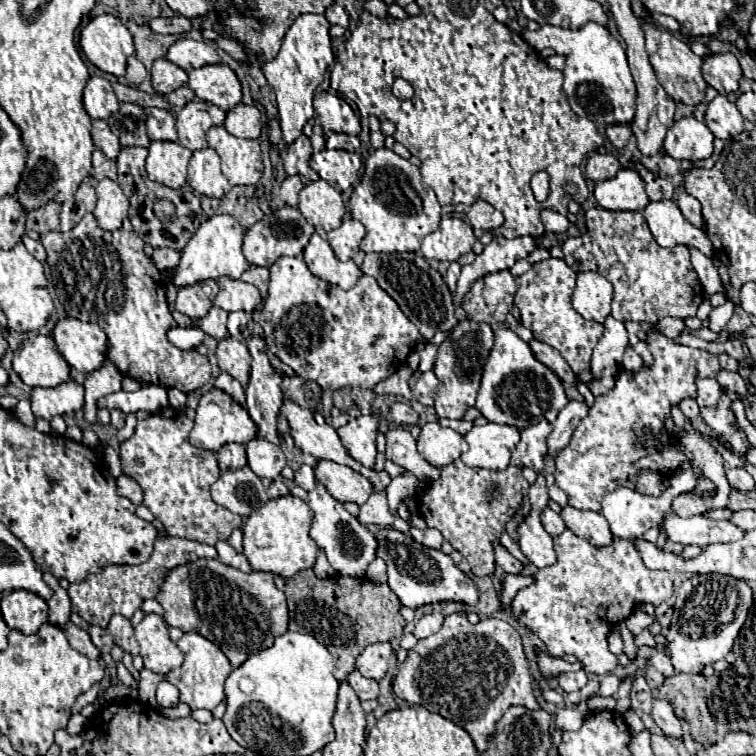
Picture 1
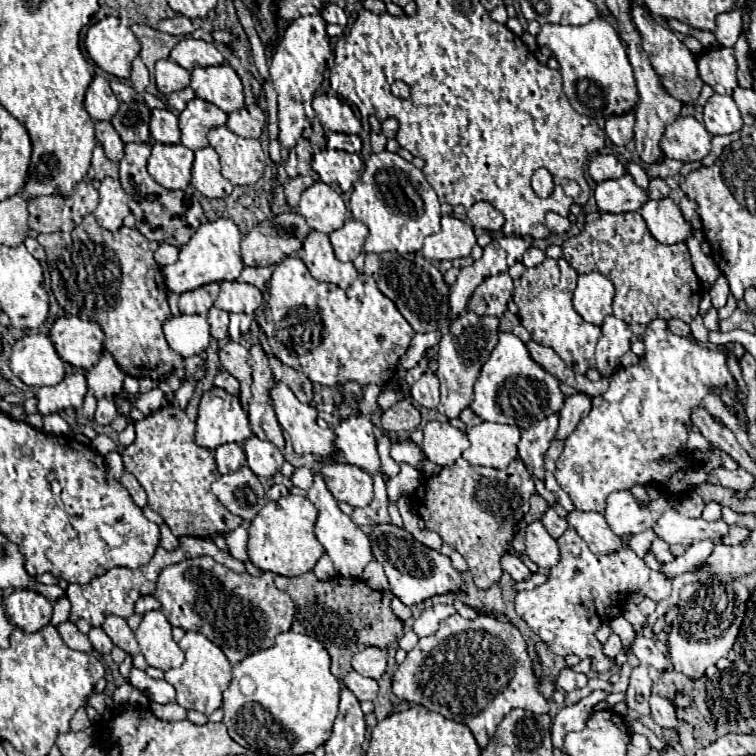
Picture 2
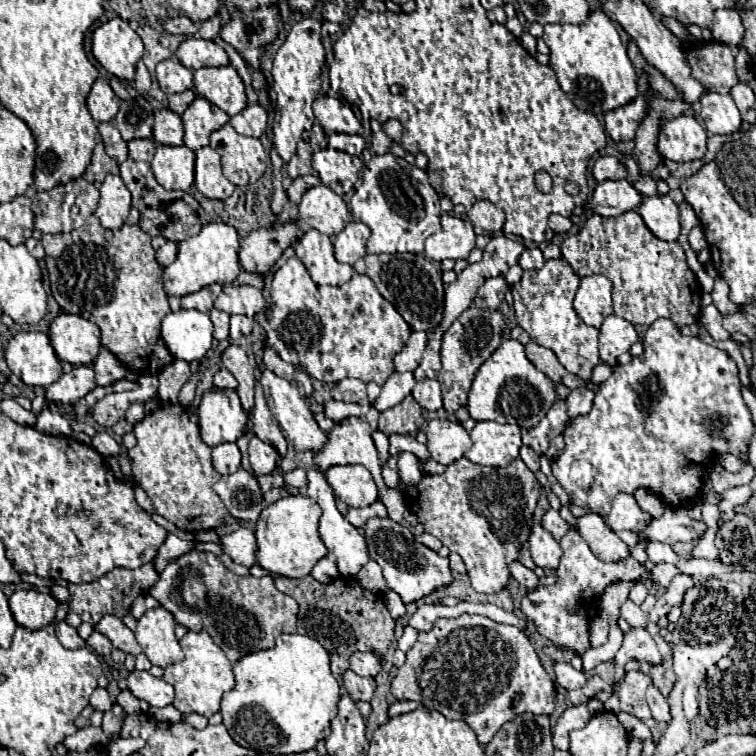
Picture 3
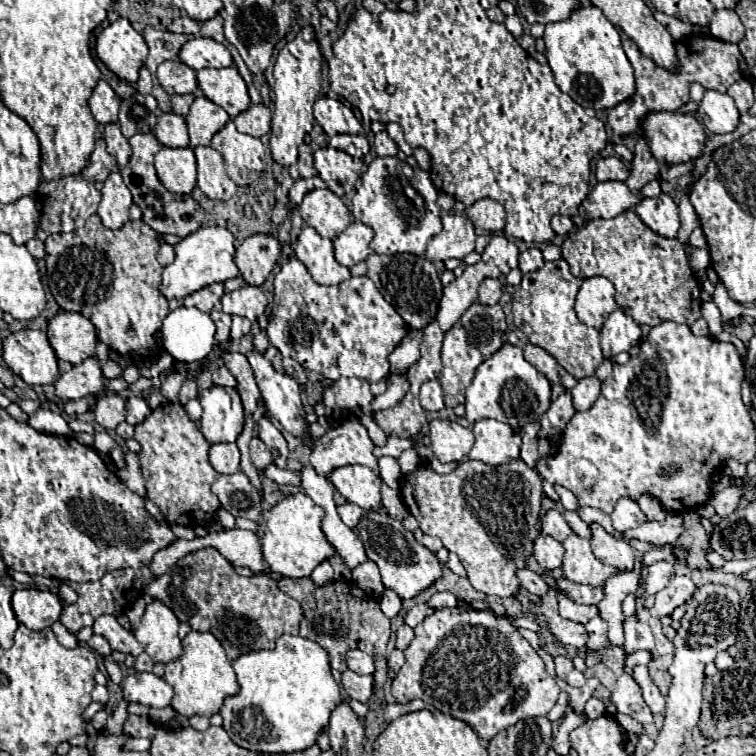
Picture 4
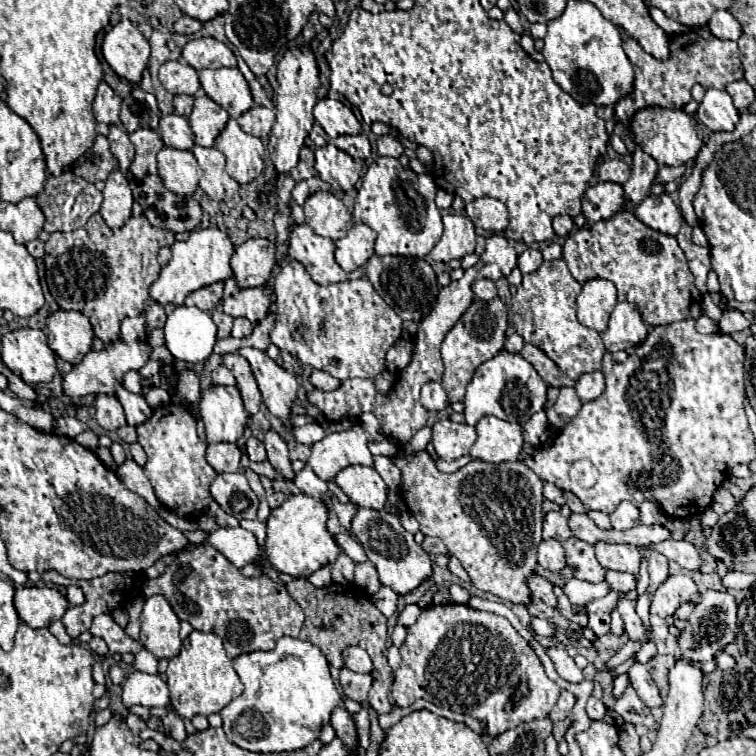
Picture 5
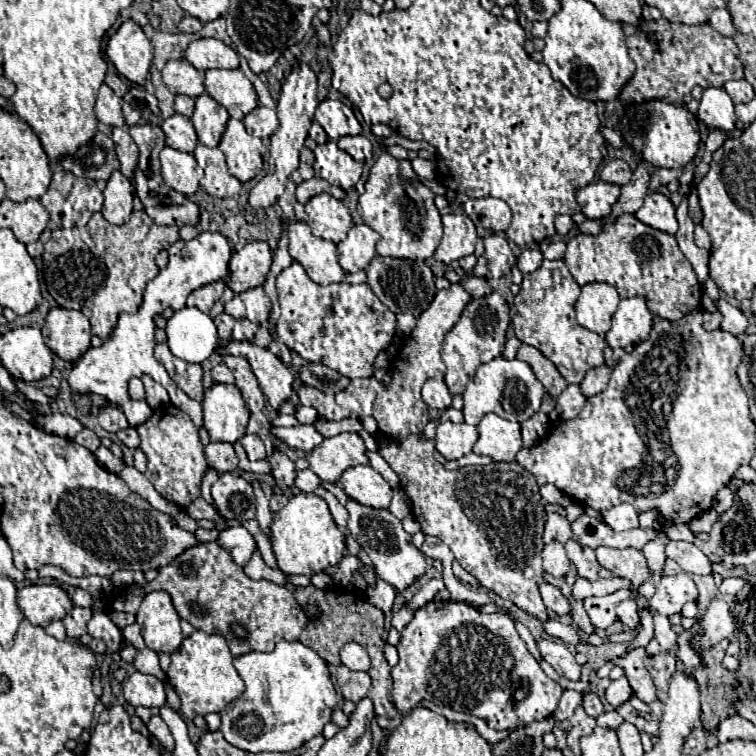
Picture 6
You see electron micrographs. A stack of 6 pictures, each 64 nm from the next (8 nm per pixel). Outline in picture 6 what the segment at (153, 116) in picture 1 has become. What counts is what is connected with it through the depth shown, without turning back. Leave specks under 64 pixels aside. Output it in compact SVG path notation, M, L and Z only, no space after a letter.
M172 114L170 118L162 120L160 128L166 134L166 144L170 148L176 148L180 152L194 152L198 138L196 138L190 118L180 116L180 114Z

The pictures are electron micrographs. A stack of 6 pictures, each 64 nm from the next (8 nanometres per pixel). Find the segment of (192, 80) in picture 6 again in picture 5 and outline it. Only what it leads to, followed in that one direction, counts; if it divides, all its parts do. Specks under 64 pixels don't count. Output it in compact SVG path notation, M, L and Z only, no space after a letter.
M174 60L174 62L164 62L160 66L160 72L158 72L160 84L170 94L190 94L190 96L194 96L200 90L198 72L192 66L180 64L180 62L182 60Z

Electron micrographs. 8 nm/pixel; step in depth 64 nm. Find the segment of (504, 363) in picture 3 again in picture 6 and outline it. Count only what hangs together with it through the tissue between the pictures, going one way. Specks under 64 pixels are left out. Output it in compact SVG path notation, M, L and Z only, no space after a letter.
M502 356L494 358L492 362L482 364L474 378L468 382L466 392L464 392L464 420L468 424L478 424L480 418L488 412L494 412L506 420L514 420L514 422L524 422L528 420L532 414L536 414L540 410L544 398L544 386L540 384L540 380L534 376L532 368L514 358L514 360L506 360Z

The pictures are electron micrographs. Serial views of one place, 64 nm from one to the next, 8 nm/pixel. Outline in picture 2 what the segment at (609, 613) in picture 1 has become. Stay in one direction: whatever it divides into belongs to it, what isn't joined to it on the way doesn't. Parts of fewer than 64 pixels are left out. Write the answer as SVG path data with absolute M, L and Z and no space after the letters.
M568 528L556 542L560 548L560 562L550 568L544 584L516 594L516 614L550 646L554 654L576 654L580 660L590 658L594 672L610 672L614 668L614 658L602 652L602 644L596 638L598 628L622 614L624 602L630 594L638 592L654 602L668 598L672 590L670 580L662 572L650 570L628 544L610 554L594 554L572 528Z

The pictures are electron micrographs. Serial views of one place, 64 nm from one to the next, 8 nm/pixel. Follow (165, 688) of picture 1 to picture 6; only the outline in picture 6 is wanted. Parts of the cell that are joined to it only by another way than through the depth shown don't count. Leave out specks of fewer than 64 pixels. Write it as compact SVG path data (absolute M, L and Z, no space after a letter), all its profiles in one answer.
M138 671L124 680L123 696L134 707L160 708L160 706L166 704L164 682L158 680L156 676L142 674L142 672Z

